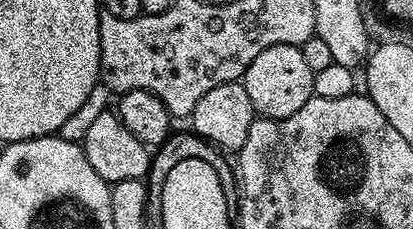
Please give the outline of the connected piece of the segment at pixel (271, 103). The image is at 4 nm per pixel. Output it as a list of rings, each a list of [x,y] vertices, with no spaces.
[[[274,45],[261,51],[261,55],[257,55],[257,59],[249,63],[241,80],[256,114],[269,121],[280,121],[293,115],[293,111],[301,111],[301,107],[309,103],[309,99],[316,92],[317,75],[309,71],[300,46]]]

